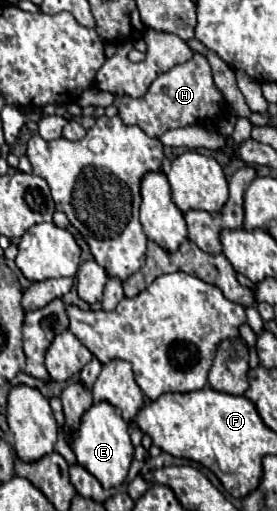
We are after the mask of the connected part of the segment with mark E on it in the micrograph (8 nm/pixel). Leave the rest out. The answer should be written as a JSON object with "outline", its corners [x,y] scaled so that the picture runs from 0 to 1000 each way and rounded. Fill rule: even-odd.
{"outline":[[[386,789],[336,793],[292,820],[292,836],[264,851],[264,883],[292,914],[307,914],[329,930],[357,937],[379,957],[430,953],[473,914],[480,902],[480,871],[466,859],[466,832],[430,816],[430,800]]]}

